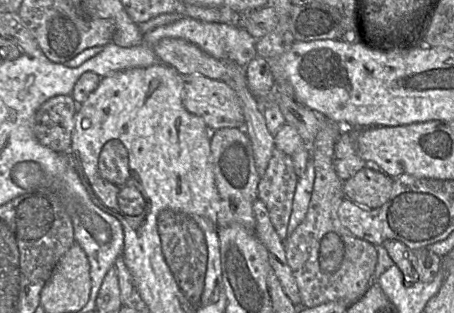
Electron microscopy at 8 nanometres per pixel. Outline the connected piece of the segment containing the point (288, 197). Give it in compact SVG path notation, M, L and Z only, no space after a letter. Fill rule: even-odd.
M275 148L264 175L260 177L257 191L283 241L288 237L287 227L297 182L292 156Z

